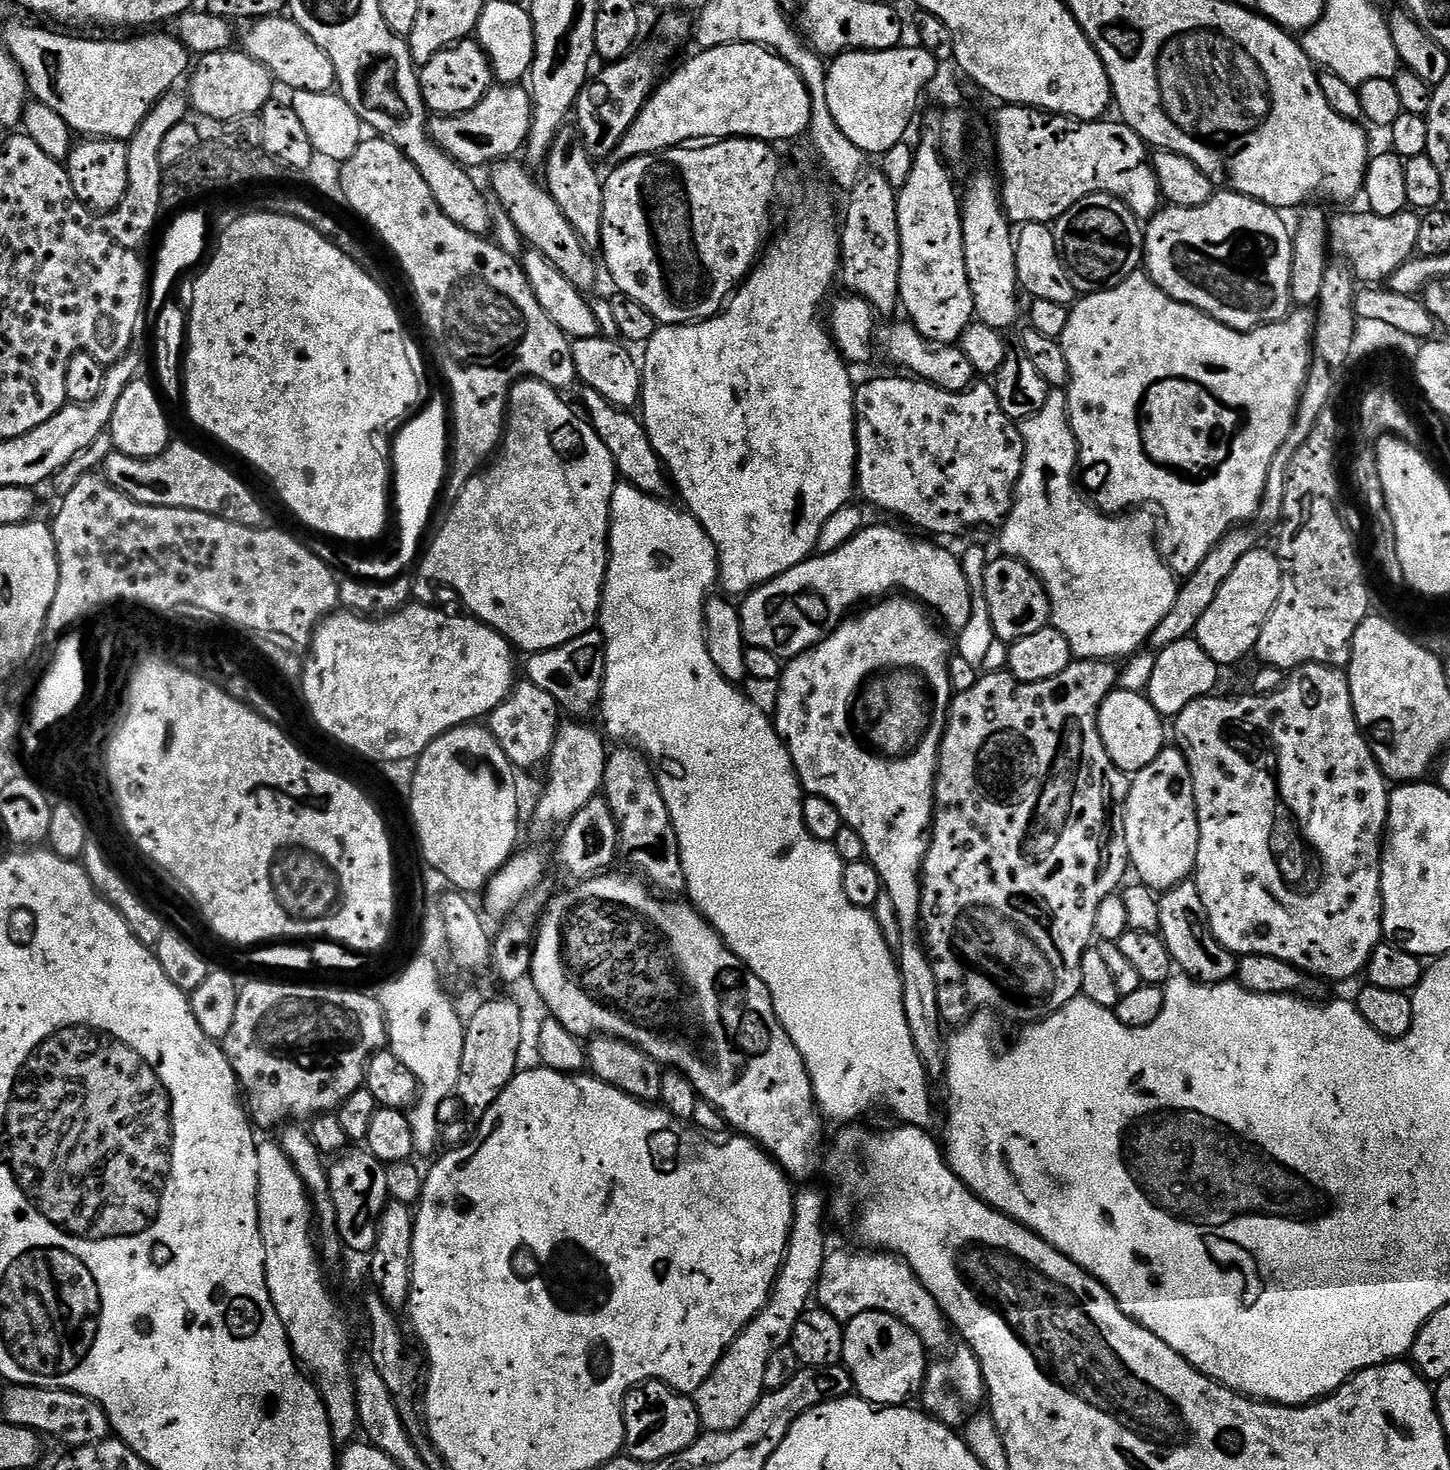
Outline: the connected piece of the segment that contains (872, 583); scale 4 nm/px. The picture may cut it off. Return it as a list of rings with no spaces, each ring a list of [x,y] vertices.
[[[876,524],[873,528],[864,526],[856,536],[832,553],[813,555],[798,566],[786,570],[786,574],[760,585],[743,597],[738,608],[745,645],[758,650],[770,650],[770,654],[787,662],[821,644],[855,609],[852,608],[855,604],[876,602],[893,594],[903,594],[919,602],[937,617],[940,615],[953,630],[963,628],[970,620],[972,593],[963,574],[961,557],[948,548],[939,548],[938,545],[931,544],[936,543],[931,539],[920,539],[924,540],[916,541],[914,537],[907,536],[896,528],[887,528],[884,524]]]

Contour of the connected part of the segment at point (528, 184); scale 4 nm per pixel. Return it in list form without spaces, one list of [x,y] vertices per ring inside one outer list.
[[[509,158],[499,161],[491,169],[495,203],[508,212],[511,222],[529,249],[540,252],[577,289],[587,290],[586,288],[594,287],[596,264],[592,261],[593,253],[585,248],[570,222],[566,222],[562,210],[558,210],[558,202],[554,202],[547,187],[543,183],[536,184],[527,172],[529,169],[523,163],[520,165],[515,164],[516,162],[515,159]]]

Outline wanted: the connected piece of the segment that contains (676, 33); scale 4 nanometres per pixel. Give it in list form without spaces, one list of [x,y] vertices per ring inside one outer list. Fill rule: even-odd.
[[[668,10],[661,16],[664,17],[656,24],[656,37],[644,49],[641,47],[622,60],[605,63],[604,69],[597,76],[595,73],[578,94],[574,109],[574,120],[576,116],[574,128],[578,133],[582,151],[591,156],[593,161],[601,162],[600,160],[615,153],[620,139],[630,130],[630,126],[638,118],[640,109],[652,95],[654,85],[657,83],[656,75],[663,70],[664,63],[687,40],[689,42],[693,39],[693,21],[691,19],[688,21],[683,11]]]

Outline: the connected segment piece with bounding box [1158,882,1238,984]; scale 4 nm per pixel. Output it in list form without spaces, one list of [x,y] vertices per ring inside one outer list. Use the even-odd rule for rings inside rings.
[[[1185,882],[1168,889],[1159,897],[1158,935],[1166,942],[1172,955],[1172,963],[1185,976],[1191,976],[1197,984],[1223,984],[1236,974],[1236,953],[1222,947],[1214,938],[1211,928],[1202,919],[1206,917],[1206,906],[1202,906],[1202,894],[1198,894],[1195,883]]]

